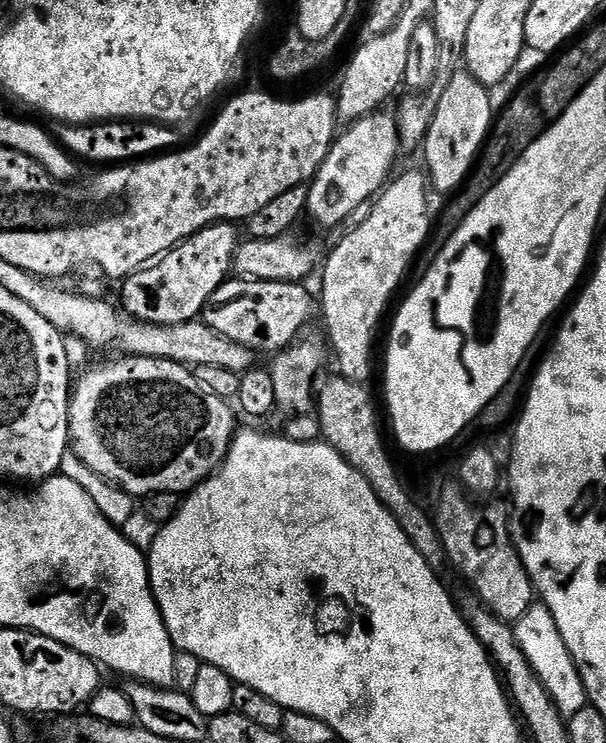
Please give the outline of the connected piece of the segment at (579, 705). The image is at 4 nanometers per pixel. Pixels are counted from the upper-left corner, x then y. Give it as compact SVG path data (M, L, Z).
M536 602L522 618L515 621L514 631L518 646L526 654L534 674L546 686L550 698L558 706L558 710L564 717L578 714L588 704L588 691L584 688L584 683L580 677L580 671L576 669L574 658L550 614L550 610L544 607L543 603Z

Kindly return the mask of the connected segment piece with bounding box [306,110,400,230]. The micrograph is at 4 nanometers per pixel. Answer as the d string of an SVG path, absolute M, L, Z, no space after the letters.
M380 110L349 125L333 141L327 158L307 187L309 218L329 230L340 225L362 202L371 201L389 181L396 156L400 154L399 145L396 117L391 111Z

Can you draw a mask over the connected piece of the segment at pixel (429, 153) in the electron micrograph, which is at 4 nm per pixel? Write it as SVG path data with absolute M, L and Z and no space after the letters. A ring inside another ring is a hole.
M457 70L450 78L446 90L442 90L442 98L438 98L436 113L430 122L430 130L424 135L422 145L424 160L428 163L429 174L432 175L432 182L430 178L430 184L433 189L436 187L440 192L452 194L468 179L480 155L480 150L484 147L484 141L488 138L488 132L492 128L492 121L494 119L492 95L493 93L485 88L482 82L475 80L466 70Z

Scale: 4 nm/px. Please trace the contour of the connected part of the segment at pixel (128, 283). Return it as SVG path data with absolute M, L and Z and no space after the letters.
M232 222L212 224L177 244L155 262L123 277L119 300L123 311L147 324L181 324L197 319L210 294L229 279L238 243L236 228Z

